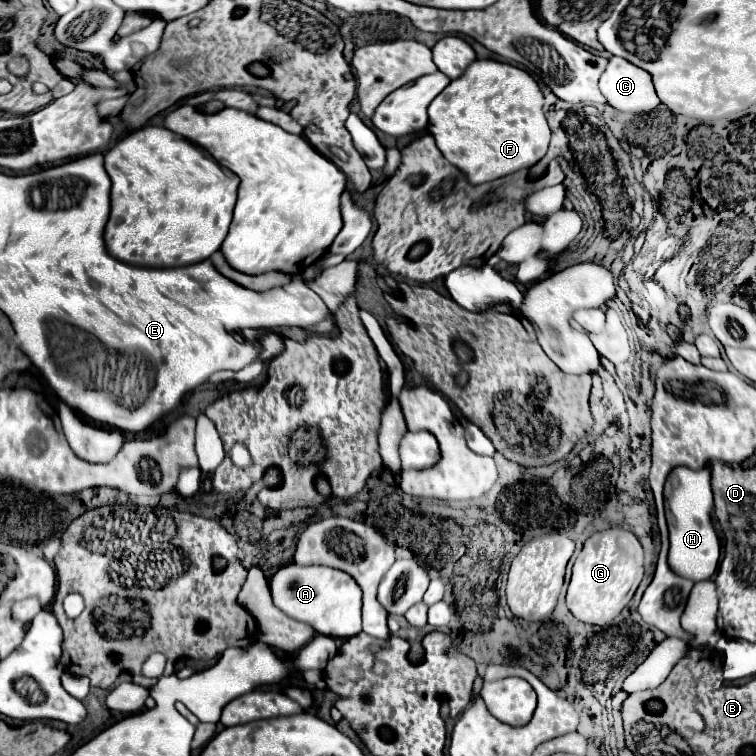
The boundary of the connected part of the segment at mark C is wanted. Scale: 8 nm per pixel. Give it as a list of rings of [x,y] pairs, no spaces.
[[[618,56],[610,58],[608,68],[600,78],[600,92],[618,112],[642,114],[652,112],[660,104],[652,76]]]

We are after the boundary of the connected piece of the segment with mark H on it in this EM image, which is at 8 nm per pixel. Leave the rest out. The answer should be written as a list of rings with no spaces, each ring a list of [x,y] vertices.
[[[678,466],[670,472],[664,488],[664,506],[666,520],[670,530],[670,552],[668,566],[692,582],[708,580],[714,576],[720,560],[720,540],[712,526],[712,488],[710,488],[710,470],[692,470]]]

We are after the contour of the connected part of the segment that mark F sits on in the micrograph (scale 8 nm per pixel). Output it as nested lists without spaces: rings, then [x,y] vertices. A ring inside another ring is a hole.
[[[474,60],[460,78],[452,80],[430,102],[428,134],[434,136],[436,146],[440,148],[442,156],[450,164],[460,168],[472,184],[494,182],[522,168],[532,168],[546,156],[548,144],[550,144],[550,128],[542,112],[542,104],[544,104],[544,96],[540,92],[540,86],[528,72],[506,62]]]

